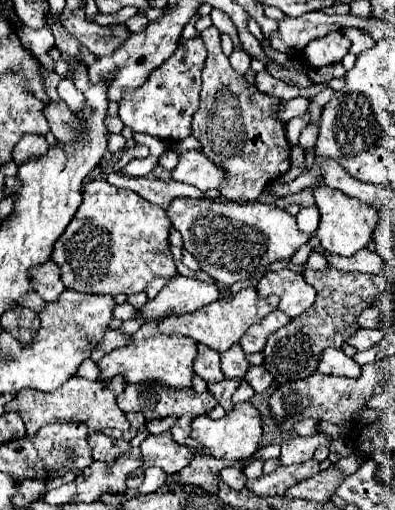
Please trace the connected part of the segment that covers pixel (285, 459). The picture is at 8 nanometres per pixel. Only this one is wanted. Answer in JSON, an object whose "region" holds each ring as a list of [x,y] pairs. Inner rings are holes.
{"region":[[[317,433],[313,437],[301,437],[301,435],[291,435],[281,443],[281,455],[279,461],[281,465],[297,465],[303,461],[309,461],[315,453],[317,447],[331,447],[333,437],[325,433]]]}

